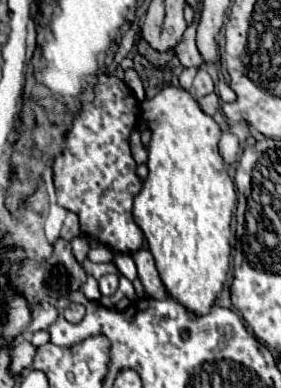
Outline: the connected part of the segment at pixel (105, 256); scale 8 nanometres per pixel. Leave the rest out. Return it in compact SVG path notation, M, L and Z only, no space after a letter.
M102 244L96 250L90 250L90 254L88 254L88 258L92 262L112 262L114 256L116 256L116 252L110 250L108 246L102 246Z

